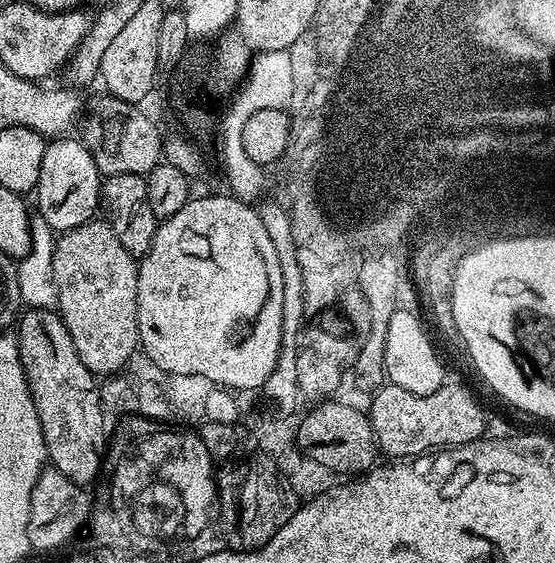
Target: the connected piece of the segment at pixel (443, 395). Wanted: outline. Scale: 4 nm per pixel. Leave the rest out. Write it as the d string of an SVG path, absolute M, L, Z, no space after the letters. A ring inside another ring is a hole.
M386 384L372 395L373 403L367 406L369 423L373 434L380 440L386 450L394 454L410 454L413 451L422 451L424 454L436 452L446 448L462 446L466 439L473 438L481 430L481 415L484 405L465 386L446 384L427 396L415 396L415 392L407 392L407 388L399 388Z

